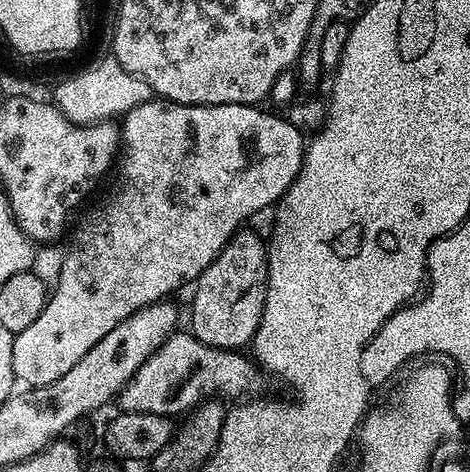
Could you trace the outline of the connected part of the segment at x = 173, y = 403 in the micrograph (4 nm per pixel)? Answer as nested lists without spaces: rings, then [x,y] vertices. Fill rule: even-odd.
[[[174,332],[167,341],[159,344],[159,348],[137,369],[135,376],[131,376],[119,395],[122,411],[178,416],[202,402],[216,398],[237,400],[245,395],[256,395],[260,391],[257,389],[261,386],[263,371],[248,353],[214,350],[193,337],[192,333],[181,333]]]

